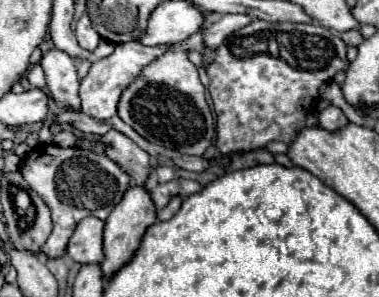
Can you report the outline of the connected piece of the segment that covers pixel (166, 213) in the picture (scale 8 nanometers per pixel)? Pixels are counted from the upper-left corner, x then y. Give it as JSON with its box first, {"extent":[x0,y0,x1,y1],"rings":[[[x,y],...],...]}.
{"extent":[157,196,181,220],"rings":[[[175,196],[165,208],[161,208],[161,210],[157,212],[157,218],[159,218],[159,220],[171,220],[171,218],[175,216],[175,212],[179,210],[179,206],[181,206],[181,198]]]}

